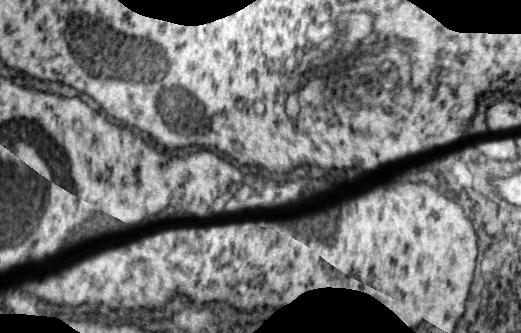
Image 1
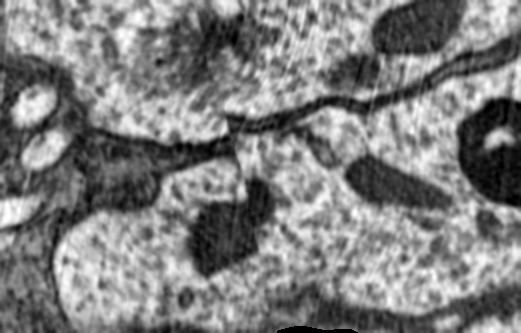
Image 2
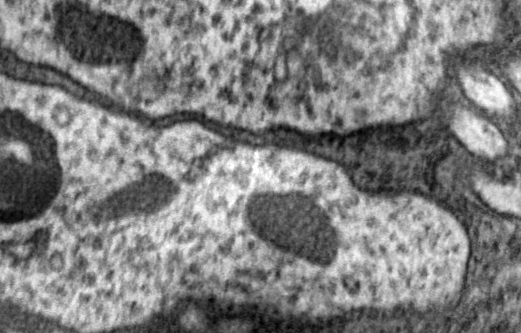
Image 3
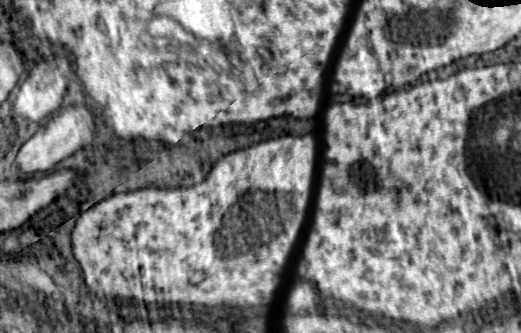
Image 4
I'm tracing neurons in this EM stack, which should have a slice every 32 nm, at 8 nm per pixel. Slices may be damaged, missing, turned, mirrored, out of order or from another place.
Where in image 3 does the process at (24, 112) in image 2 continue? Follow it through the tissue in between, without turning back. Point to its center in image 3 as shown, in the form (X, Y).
(481, 88)

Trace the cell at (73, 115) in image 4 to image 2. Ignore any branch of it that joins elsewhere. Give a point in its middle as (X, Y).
(47, 146)

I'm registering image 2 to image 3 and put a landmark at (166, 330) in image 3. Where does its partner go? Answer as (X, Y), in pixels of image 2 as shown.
(331, 312)

